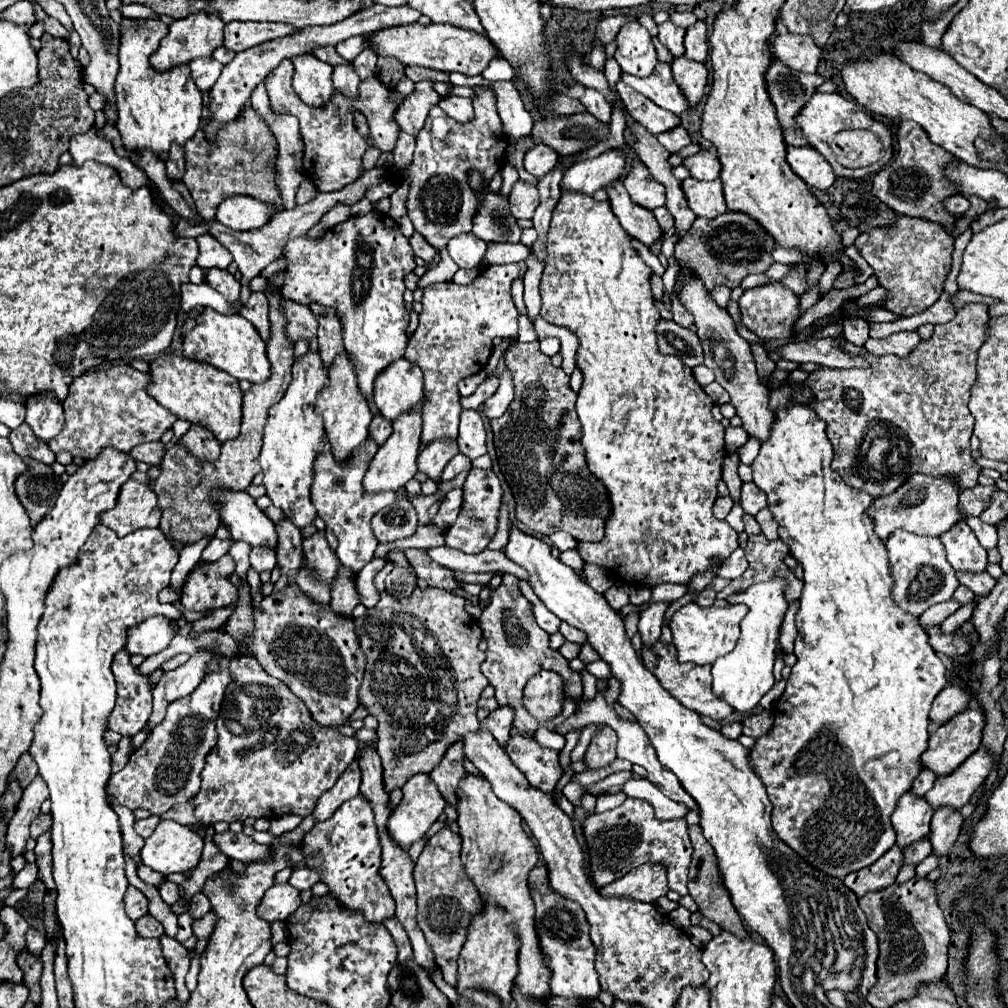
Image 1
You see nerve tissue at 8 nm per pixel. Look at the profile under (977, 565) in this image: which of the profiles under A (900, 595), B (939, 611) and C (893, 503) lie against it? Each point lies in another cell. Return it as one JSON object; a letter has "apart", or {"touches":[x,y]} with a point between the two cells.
{"A":{"touches":[945,554]},"B":"apart","C":{"touches":[952,527]}}

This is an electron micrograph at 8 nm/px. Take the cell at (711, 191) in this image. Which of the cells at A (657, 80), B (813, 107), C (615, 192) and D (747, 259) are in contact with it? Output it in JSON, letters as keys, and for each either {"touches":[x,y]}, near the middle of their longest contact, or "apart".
{"A":"apart","B":"apart","C":"apart","D":{"touches":[712,218]}}

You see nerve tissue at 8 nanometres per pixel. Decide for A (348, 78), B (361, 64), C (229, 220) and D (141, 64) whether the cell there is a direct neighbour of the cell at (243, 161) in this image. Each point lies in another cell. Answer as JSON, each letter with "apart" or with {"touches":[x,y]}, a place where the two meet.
{"A":"apart","B":"apart","C":{"touches":[244,195]},"D":{"touches":[200,119]}}

